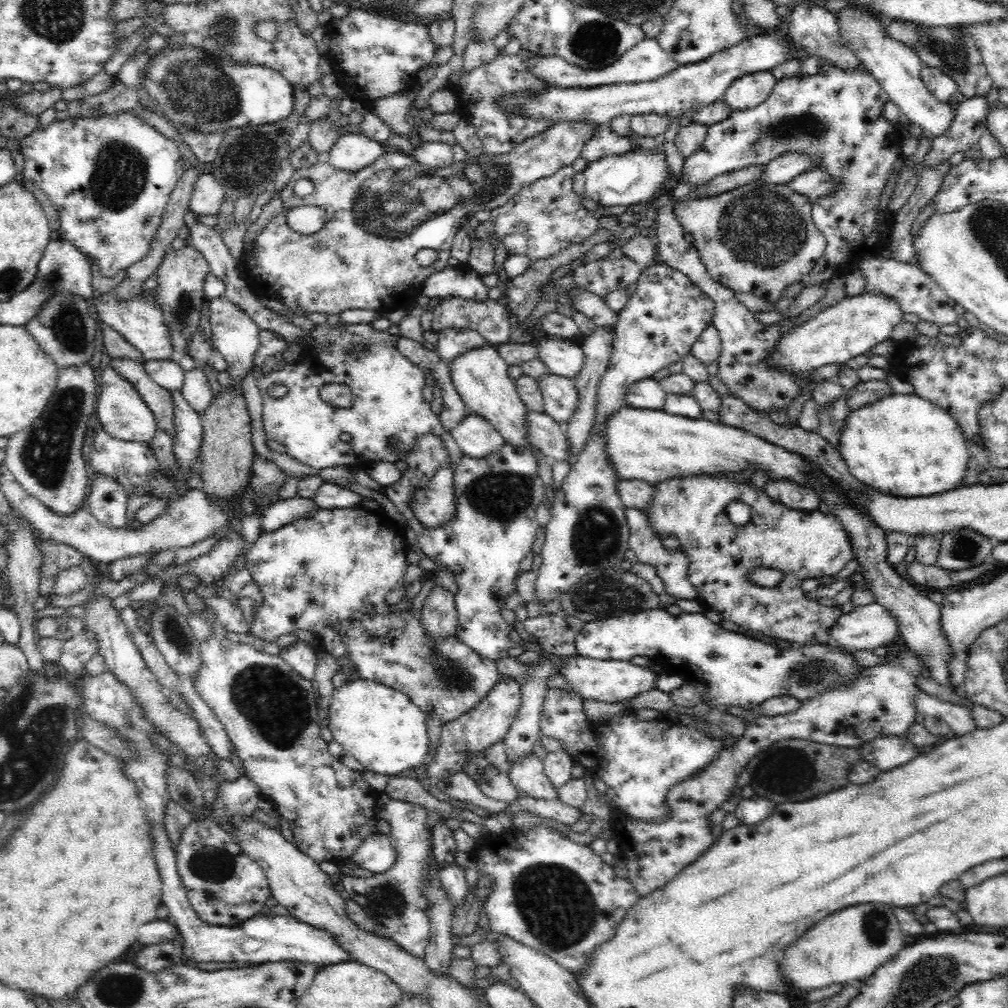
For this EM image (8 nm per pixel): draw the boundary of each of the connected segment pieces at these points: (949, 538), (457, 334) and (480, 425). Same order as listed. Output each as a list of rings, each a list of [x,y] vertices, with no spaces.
[[[973,528],[940,532],[937,538],[940,548],[936,566],[946,571],[965,570],[983,564],[995,545]]]
[[[446,328],[438,330],[436,356],[447,363],[456,358],[458,354],[463,354],[468,348],[486,345],[485,338],[475,330],[466,328],[454,329]]]
[[[468,413],[451,435],[462,453],[471,458],[488,457],[505,444],[498,430],[476,413]]]

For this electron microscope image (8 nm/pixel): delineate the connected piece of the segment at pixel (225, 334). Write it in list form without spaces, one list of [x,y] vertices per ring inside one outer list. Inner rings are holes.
[[[224,294],[208,301],[208,318],[212,330],[212,346],[228,362],[228,374],[234,378],[236,388],[240,388],[242,376],[252,368],[254,352],[259,346],[258,325],[237,304]]]

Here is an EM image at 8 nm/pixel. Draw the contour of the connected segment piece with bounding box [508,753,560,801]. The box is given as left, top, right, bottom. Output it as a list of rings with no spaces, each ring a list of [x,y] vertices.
[[[534,753],[524,757],[508,770],[511,784],[520,797],[560,801],[556,788],[544,772],[543,762]]]

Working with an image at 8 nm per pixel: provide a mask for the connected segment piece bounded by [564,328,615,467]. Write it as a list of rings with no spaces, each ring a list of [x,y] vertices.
[[[597,328],[591,337],[583,338],[579,344],[582,349],[582,364],[580,366],[580,372],[576,372],[572,376],[576,393],[578,393],[578,402],[576,402],[576,408],[574,408],[574,414],[572,414],[573,418],[564,424],[564,432],[569,442],[569,454],[567,455],[566,461],[570,467],[574,466],[574,463],[578,461],[580,454],[586,448],[588,440],[590,440],[591,430],[594,428],[594,422],[596,422],[597,390],[610,364],[614,336],[615,333],[610,333],[606,329]]]

